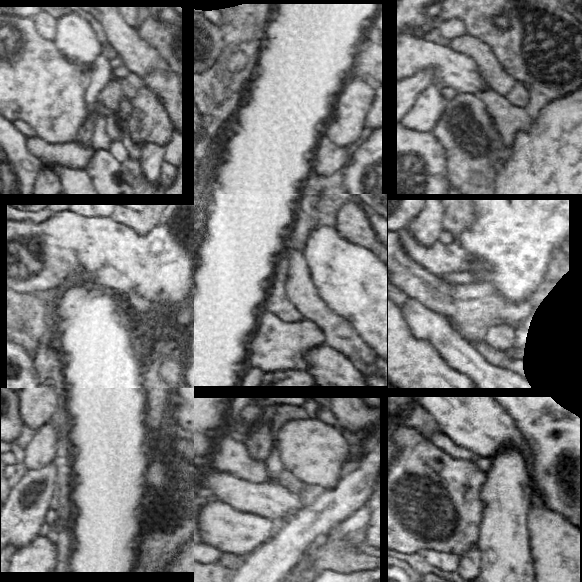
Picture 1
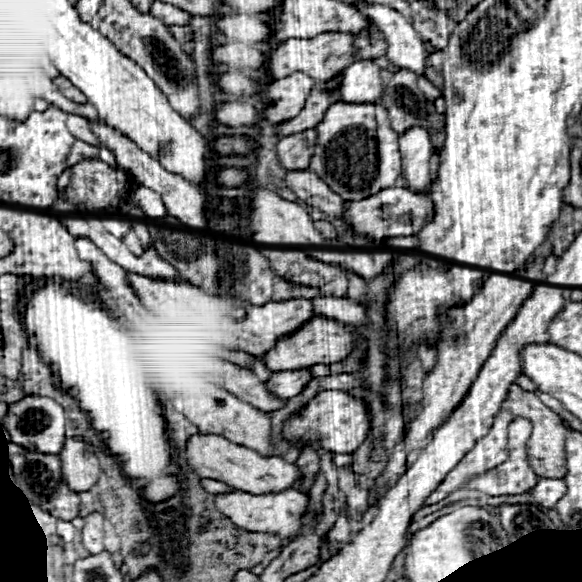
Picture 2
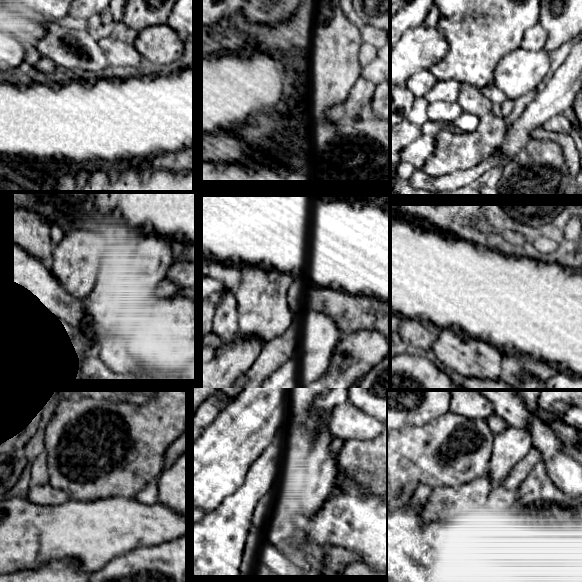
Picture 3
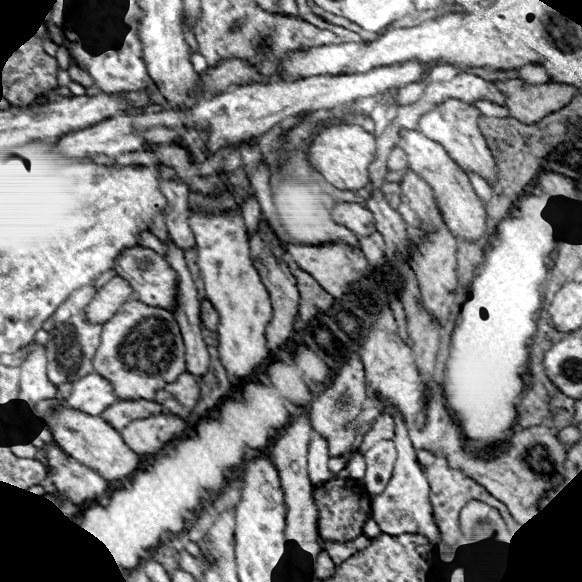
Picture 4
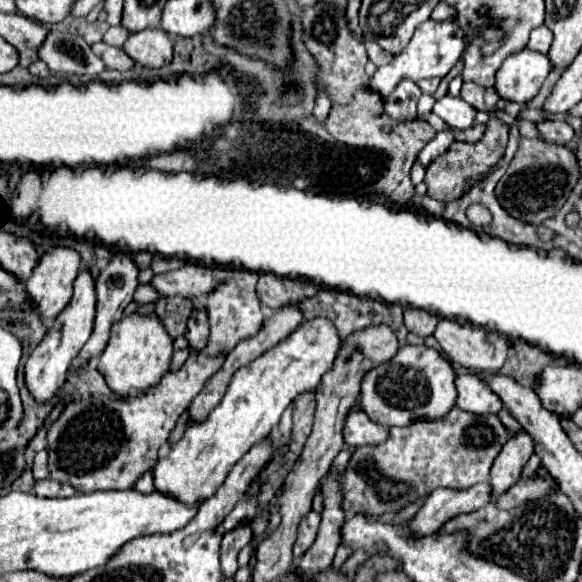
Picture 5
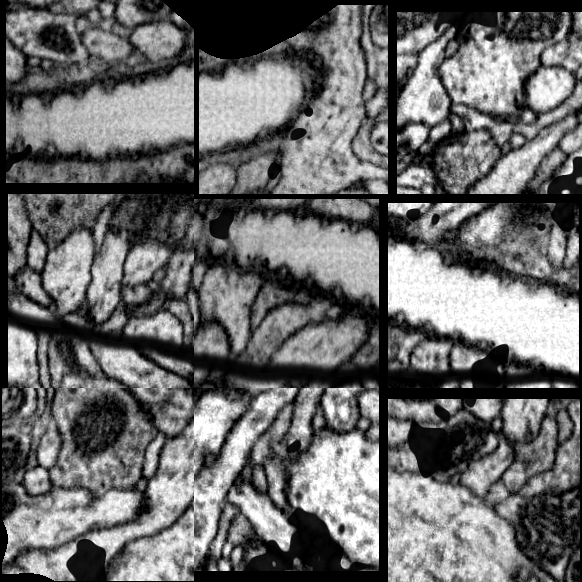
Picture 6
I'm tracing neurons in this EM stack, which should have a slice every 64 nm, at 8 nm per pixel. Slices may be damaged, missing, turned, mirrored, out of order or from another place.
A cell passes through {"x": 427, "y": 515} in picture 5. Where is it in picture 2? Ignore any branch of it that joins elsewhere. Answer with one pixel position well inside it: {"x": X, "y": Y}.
{"x": 405, "y": 48}

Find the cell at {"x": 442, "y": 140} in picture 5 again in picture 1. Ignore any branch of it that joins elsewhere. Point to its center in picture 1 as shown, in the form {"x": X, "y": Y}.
{"x": 152, "y": 166}

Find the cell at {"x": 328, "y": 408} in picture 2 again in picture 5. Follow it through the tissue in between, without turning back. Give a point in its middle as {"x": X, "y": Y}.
{"x": 140, "y": 351}

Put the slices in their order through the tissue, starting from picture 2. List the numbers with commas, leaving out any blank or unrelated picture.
2, 4, 6, 1, 3, 5

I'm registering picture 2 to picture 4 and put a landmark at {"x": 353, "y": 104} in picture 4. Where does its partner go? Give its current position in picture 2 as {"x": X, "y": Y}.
{"x": 378, "y": 464}

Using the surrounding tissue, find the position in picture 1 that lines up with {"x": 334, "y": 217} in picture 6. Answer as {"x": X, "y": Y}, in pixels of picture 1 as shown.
{"x": 206, "y": 229}

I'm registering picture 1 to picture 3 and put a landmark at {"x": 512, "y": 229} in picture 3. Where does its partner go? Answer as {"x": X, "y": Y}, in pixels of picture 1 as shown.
{"x": 228, "y": 67}

